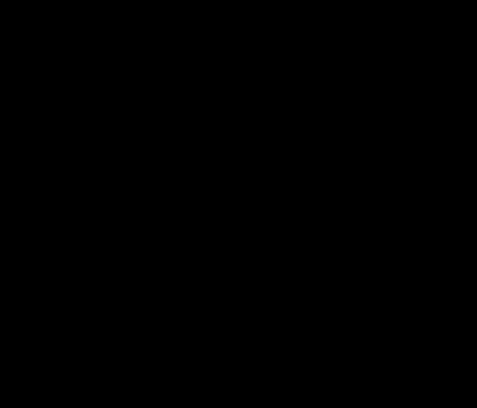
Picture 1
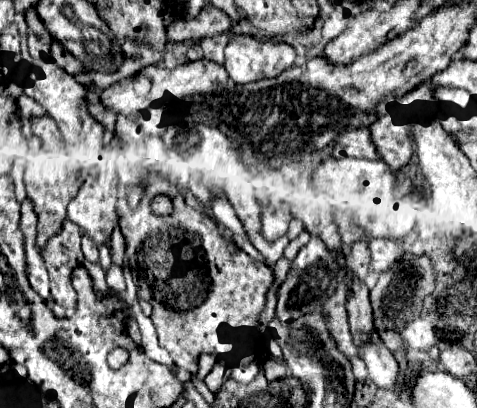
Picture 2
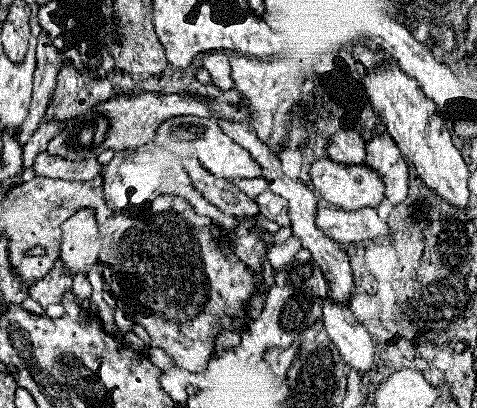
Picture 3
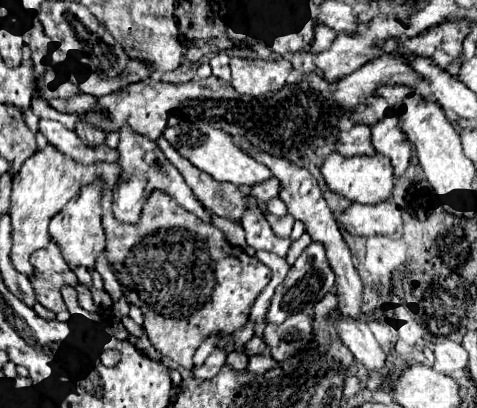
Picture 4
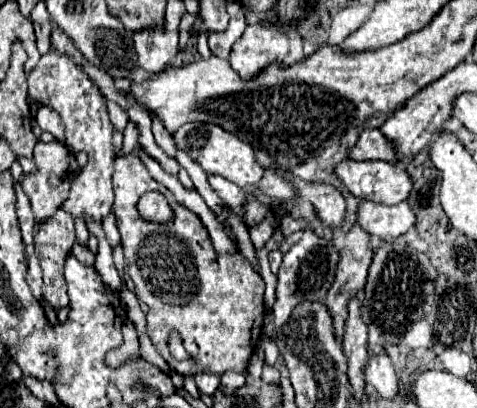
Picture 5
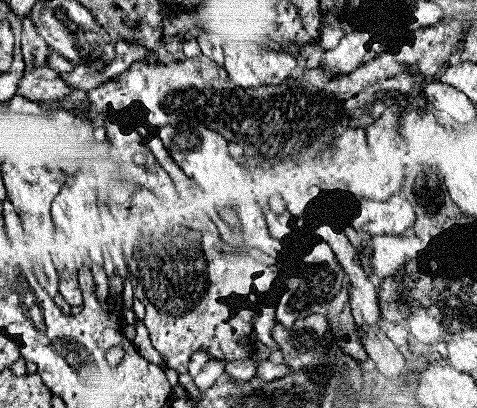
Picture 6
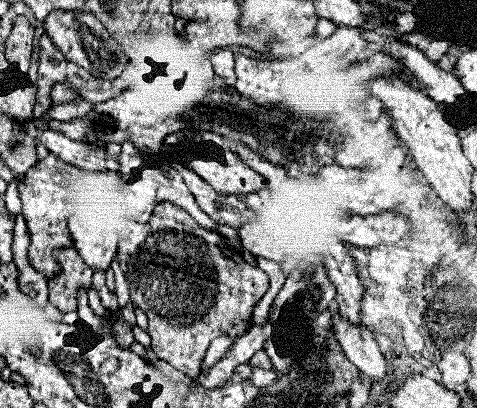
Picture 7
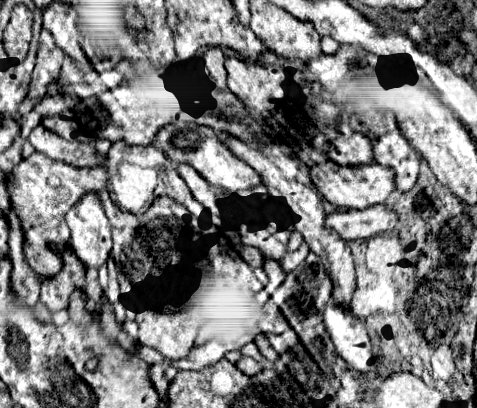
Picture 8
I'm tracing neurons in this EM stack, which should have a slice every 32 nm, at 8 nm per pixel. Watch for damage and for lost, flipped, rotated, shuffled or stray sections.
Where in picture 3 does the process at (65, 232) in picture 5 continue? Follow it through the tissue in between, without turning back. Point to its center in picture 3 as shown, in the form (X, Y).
(55, 283)

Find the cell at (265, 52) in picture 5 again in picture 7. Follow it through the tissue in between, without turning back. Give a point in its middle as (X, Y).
(267, 82)

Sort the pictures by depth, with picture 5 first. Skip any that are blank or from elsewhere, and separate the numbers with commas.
5, 2, 6, 4, 7, 8, 3

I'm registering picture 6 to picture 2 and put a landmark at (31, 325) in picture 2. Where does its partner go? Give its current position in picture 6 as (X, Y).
(41, 322)

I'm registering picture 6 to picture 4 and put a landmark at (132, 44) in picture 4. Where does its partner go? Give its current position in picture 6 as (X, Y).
(115, 29)

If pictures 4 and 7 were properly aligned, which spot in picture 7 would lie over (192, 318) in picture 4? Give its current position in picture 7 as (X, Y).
(196, 323)

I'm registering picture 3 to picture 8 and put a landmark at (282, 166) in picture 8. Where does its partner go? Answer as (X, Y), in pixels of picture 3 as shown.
(288, 161)

